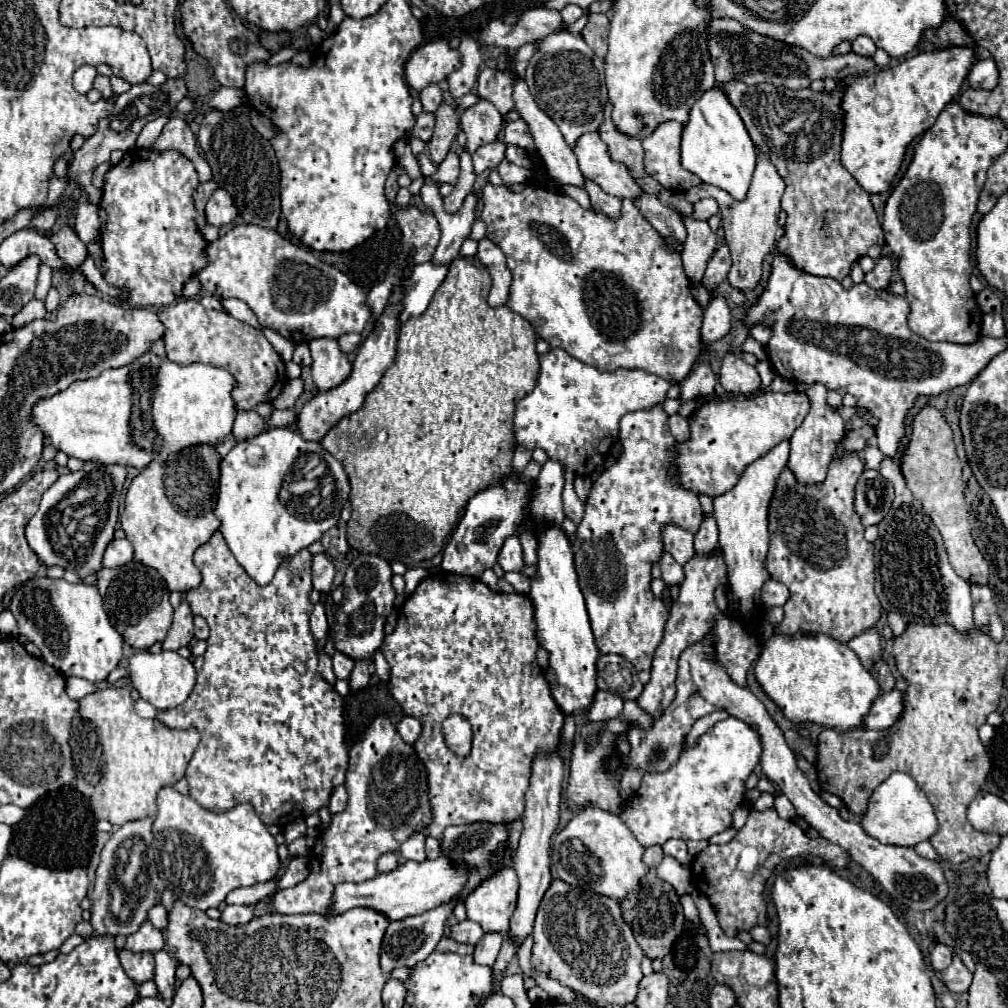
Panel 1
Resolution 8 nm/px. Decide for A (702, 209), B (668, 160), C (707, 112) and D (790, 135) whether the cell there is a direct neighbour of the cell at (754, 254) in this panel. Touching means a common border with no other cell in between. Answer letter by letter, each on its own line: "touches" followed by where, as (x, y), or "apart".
A: touches (710, 197)
B: touches (692, 186)
C: touches (749, 185)
D: touches (778, 172)

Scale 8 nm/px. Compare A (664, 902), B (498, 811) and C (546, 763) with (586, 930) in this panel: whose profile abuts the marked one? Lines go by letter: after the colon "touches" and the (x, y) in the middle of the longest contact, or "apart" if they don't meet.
A: touches (632, 930)
B: apart
C: touches (539, 905)

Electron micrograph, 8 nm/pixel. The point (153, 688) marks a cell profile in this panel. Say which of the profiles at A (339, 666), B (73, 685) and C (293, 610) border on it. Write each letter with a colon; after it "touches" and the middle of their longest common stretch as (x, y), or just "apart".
A: apart
B: apart
C: touches (188, 696)

